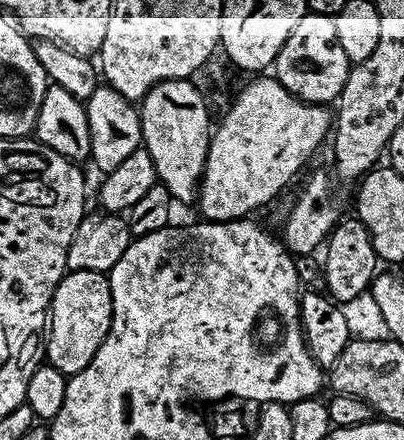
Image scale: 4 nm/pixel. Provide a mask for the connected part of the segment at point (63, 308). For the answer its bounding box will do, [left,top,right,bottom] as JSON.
[46,271,112,373]

